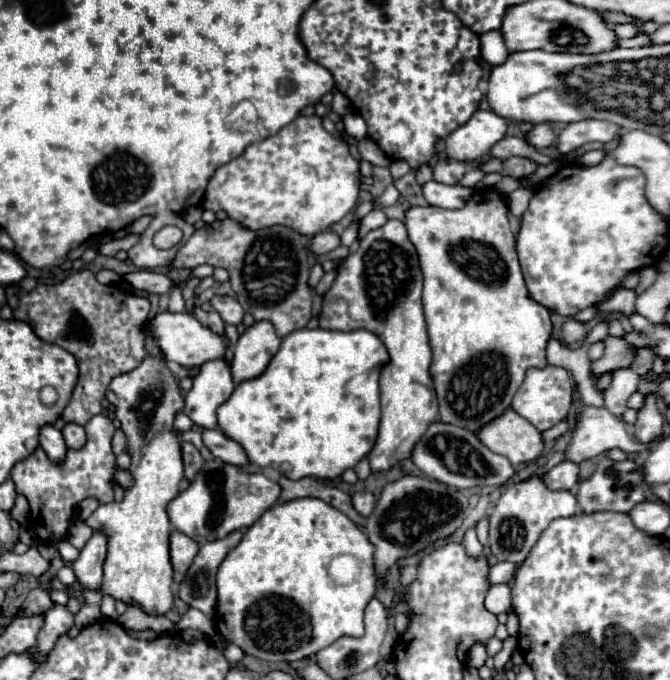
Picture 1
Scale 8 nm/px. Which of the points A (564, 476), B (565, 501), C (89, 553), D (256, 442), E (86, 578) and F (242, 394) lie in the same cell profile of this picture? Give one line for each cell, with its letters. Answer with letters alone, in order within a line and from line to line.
A
B
C E
D F

